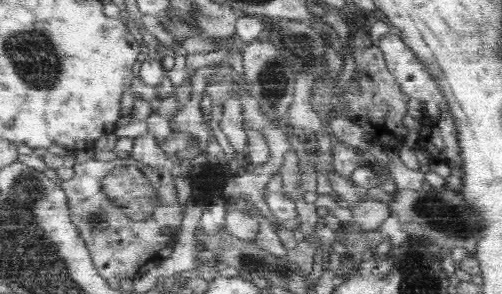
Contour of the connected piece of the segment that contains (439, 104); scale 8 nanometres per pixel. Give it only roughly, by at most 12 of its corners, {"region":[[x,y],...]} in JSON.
{"region":[[401,35],[378,47],[423,104],[412,141],[432,163],[461,167],[459,131],[439,82]]}

